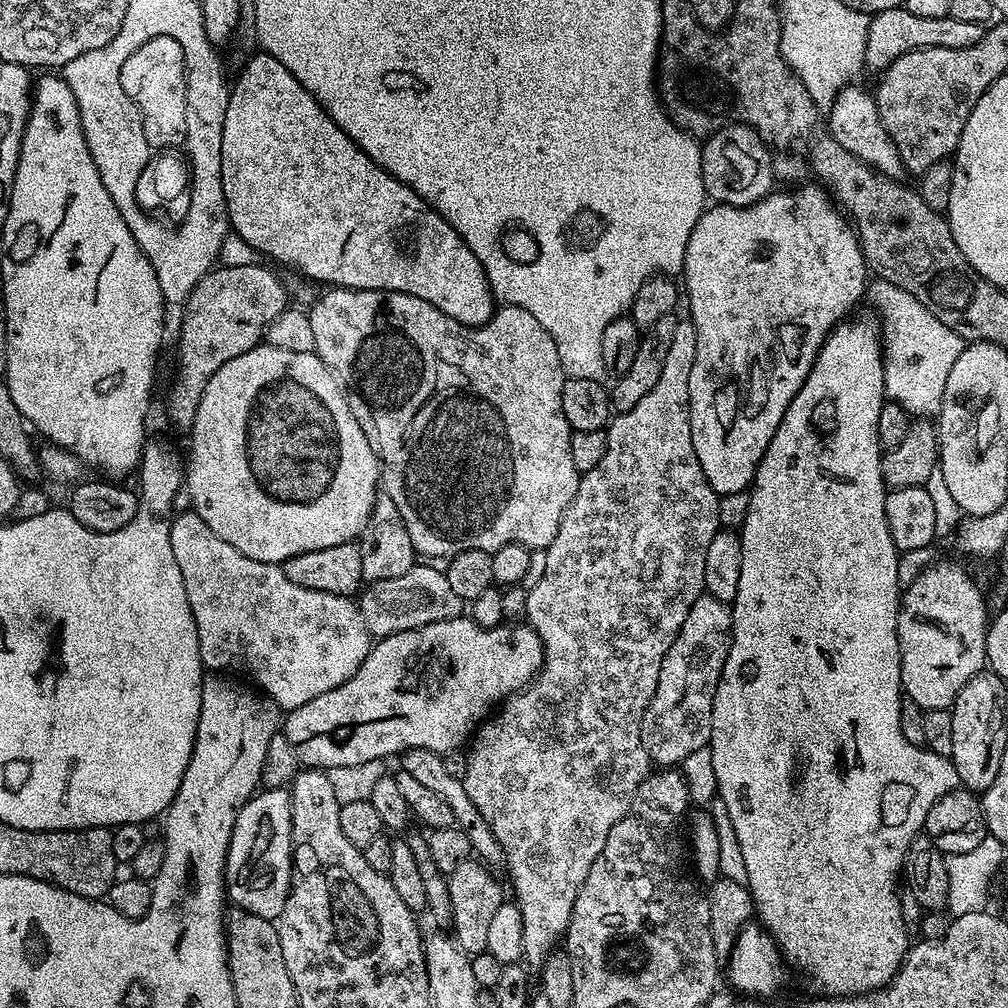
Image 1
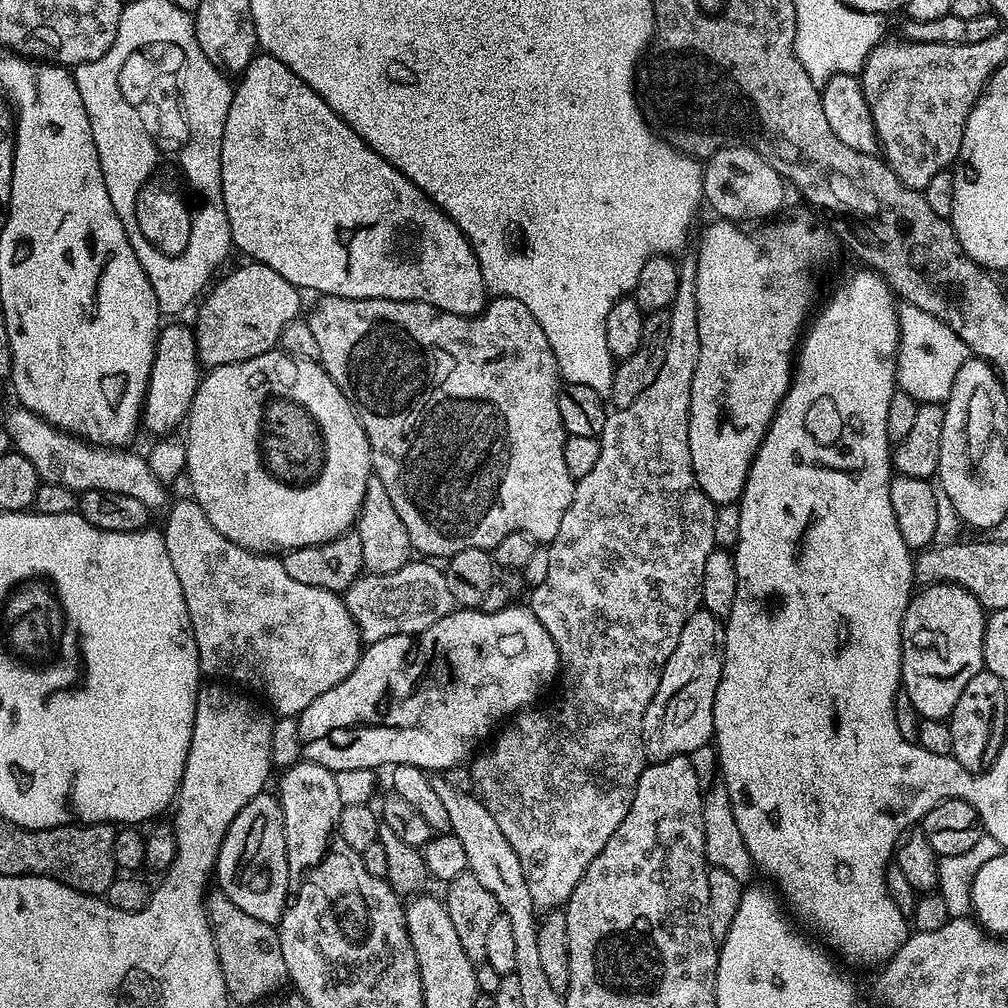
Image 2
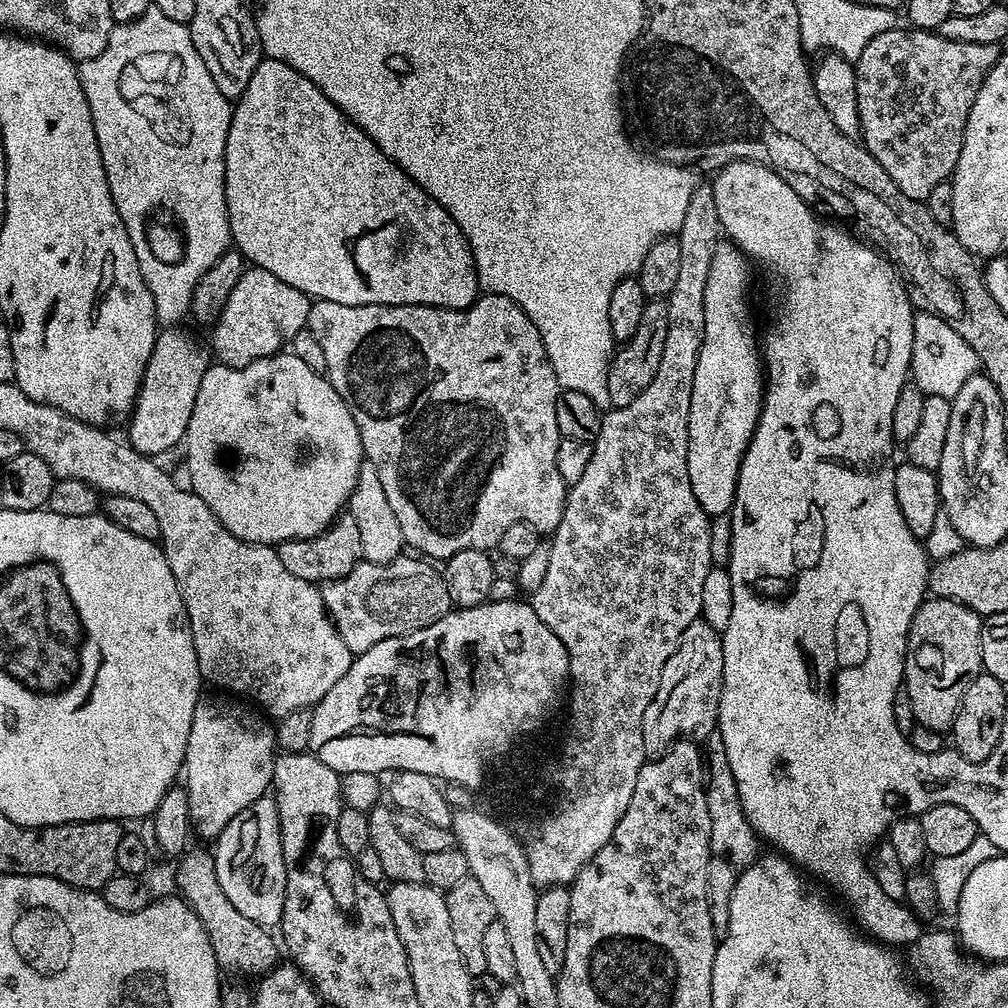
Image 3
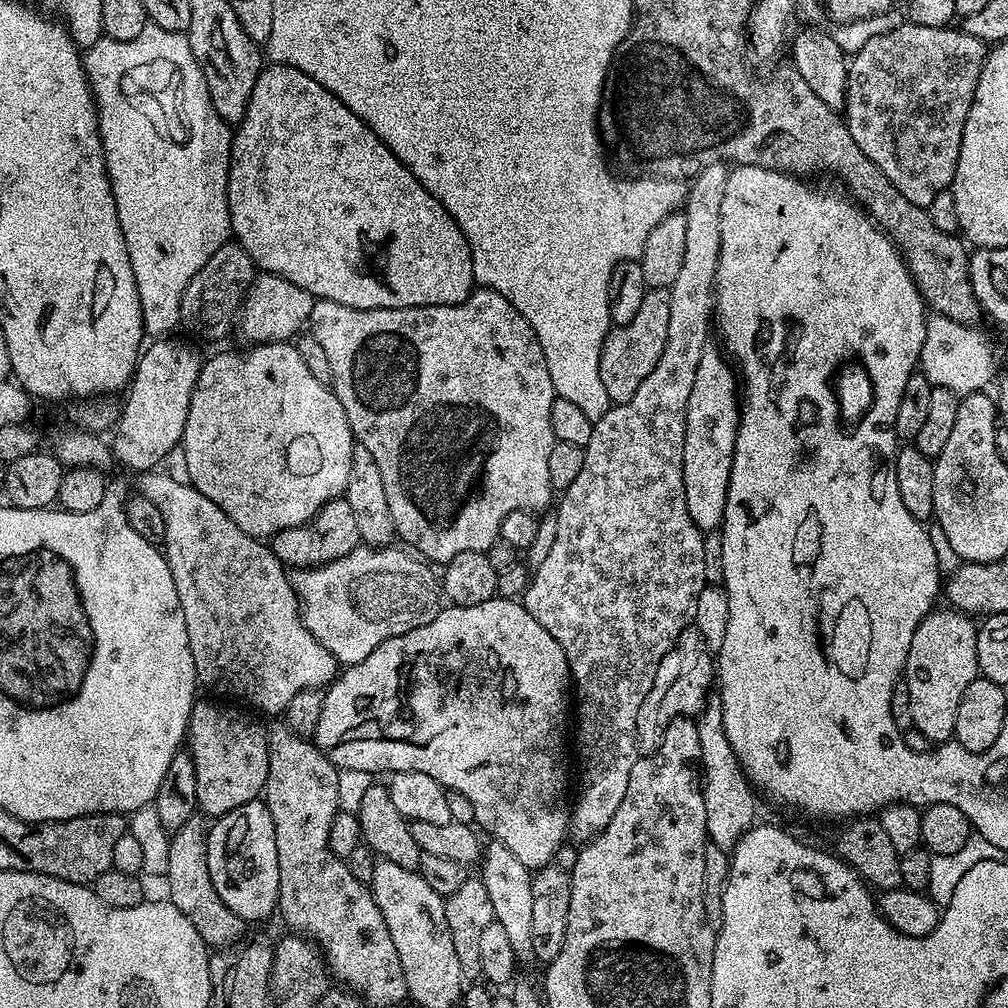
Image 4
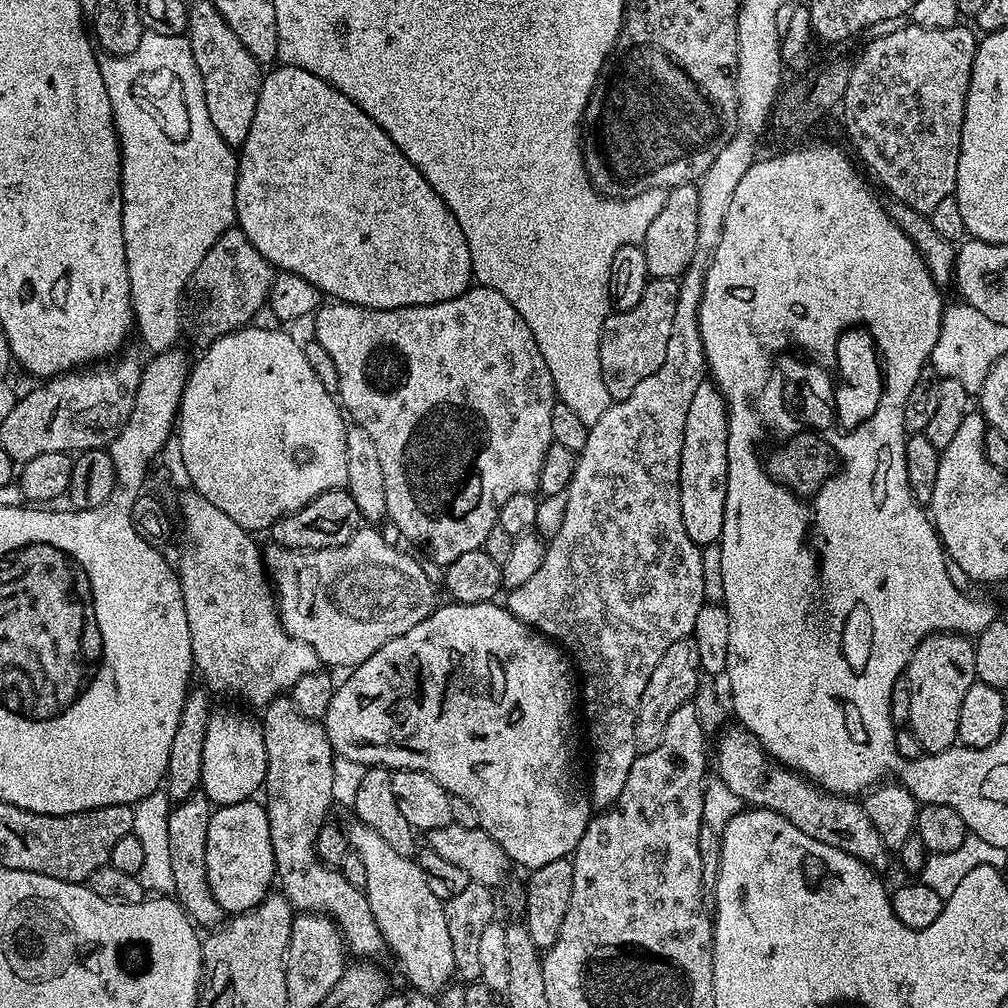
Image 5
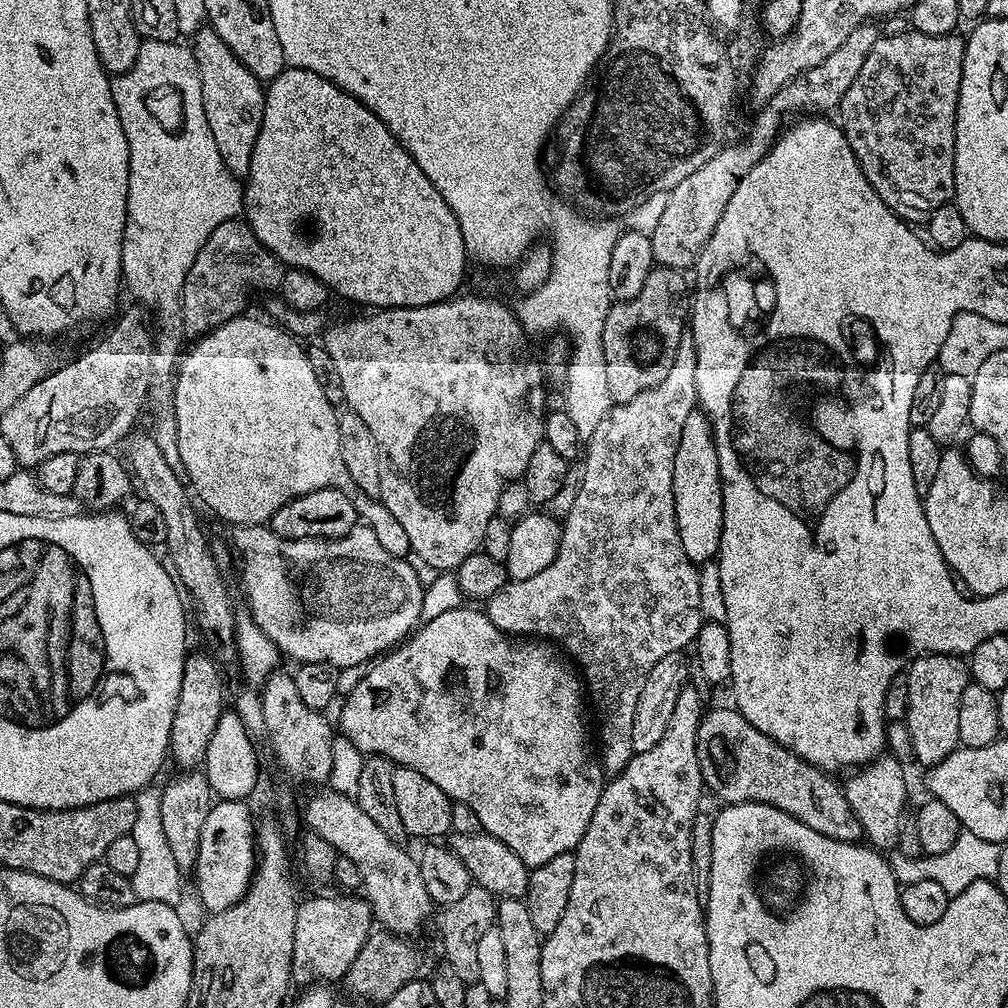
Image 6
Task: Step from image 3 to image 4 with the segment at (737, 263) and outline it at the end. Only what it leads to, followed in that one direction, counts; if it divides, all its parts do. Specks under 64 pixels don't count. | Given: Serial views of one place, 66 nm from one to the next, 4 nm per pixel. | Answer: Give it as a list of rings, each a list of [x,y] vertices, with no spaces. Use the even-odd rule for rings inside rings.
[[[705,348],[702,362],[698,362],[698,374],[694,374],[690,402],[686,402],[686,438],[682,466],[686,506],[690,506],[690,516],[694,518],[694,524],[705,534],[717,531],[724,523],[726,494],[730,486],[734,442],[740,425],[742,403],[737,385],[736,388],[732,385],[734,382],[737,383],[737,373],[729,357],[717,348]]]

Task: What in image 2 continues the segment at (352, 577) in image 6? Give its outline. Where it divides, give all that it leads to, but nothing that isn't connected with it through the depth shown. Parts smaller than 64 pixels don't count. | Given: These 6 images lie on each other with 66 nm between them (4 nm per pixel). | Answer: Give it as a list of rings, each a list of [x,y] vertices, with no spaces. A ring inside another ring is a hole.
[[[409,562],[396,572],[386,572],[386,580],[379,574],[361,574],[343,593],[342,599],[361,633],[368,634],[373,628],[380,636],[394,636],[401,631],[400,620],[412,630],[419,629],[422,622],[429,625],[437,620],[436,584],[438,588],[438,572]]]

